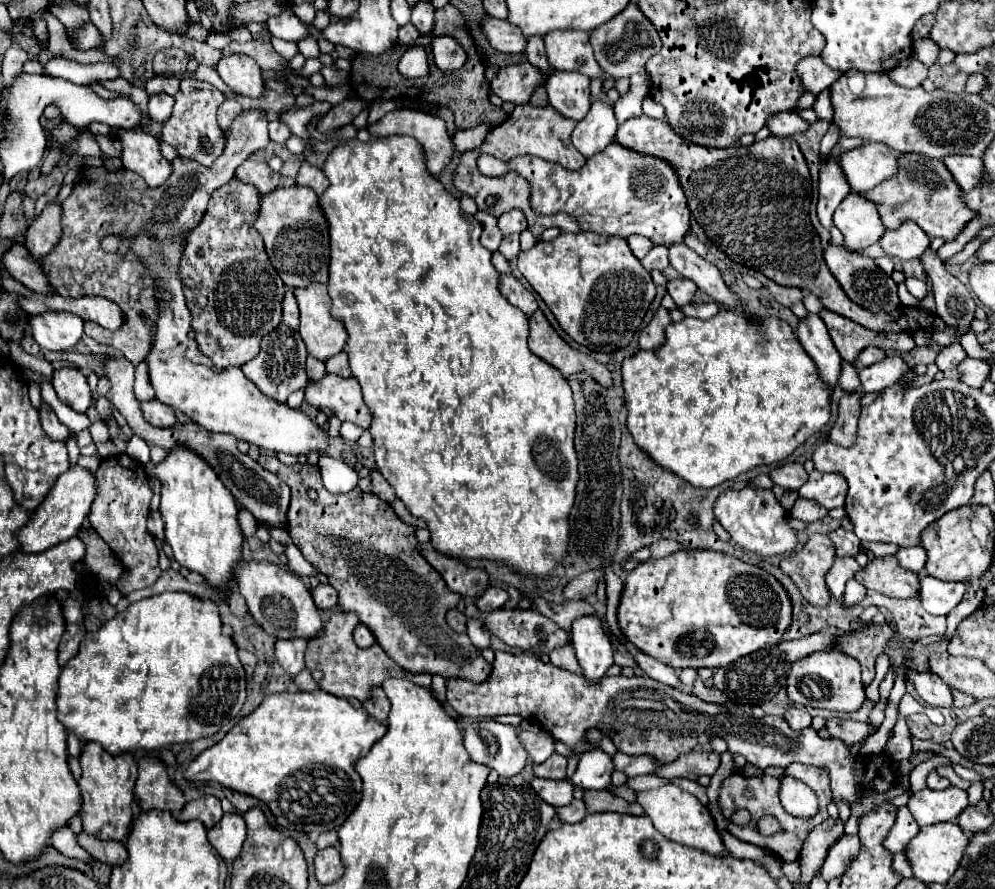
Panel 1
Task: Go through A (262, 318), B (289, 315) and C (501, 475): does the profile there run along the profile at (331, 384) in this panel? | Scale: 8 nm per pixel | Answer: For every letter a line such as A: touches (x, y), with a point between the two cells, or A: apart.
A: apart
B: apart
C: touches (364, 400)

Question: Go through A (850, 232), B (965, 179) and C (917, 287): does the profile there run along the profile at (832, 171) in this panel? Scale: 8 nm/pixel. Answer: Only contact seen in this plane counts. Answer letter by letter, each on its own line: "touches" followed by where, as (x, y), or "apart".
A: touches (837, 207)
B: apart
C: apart

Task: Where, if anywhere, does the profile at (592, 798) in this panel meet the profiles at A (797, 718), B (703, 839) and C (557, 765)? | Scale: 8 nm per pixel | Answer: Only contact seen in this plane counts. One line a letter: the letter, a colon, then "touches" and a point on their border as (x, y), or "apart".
A: apart
B: touches (640, 805)
C: apart

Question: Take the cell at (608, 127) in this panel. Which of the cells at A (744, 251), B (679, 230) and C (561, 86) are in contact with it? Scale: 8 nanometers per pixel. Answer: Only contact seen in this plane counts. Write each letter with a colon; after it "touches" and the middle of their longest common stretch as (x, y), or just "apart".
A: touches (615, 133)
B: touches (601, 151)
C: touches (587, 111)

